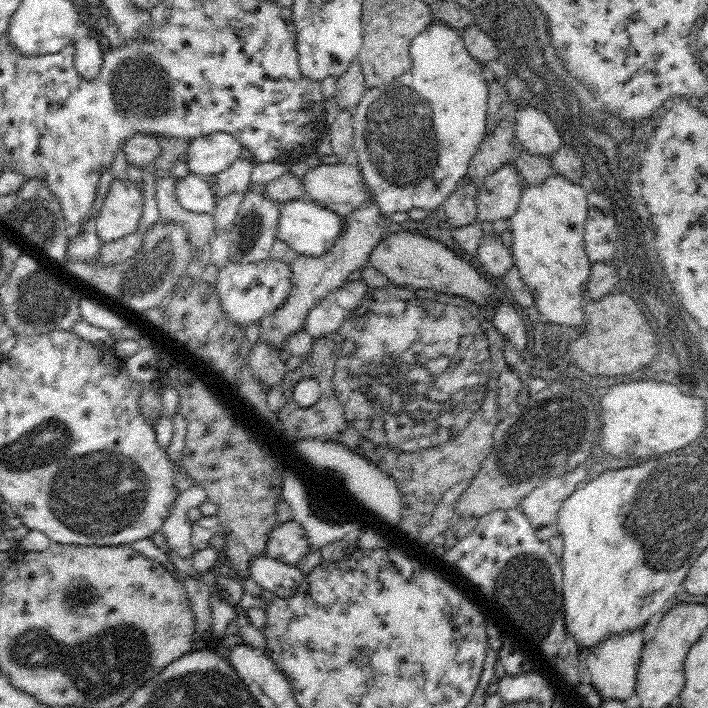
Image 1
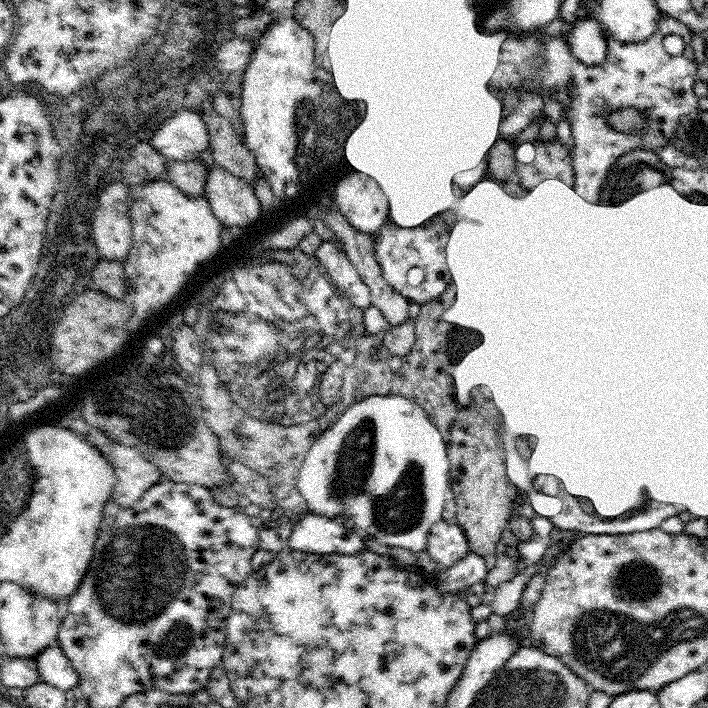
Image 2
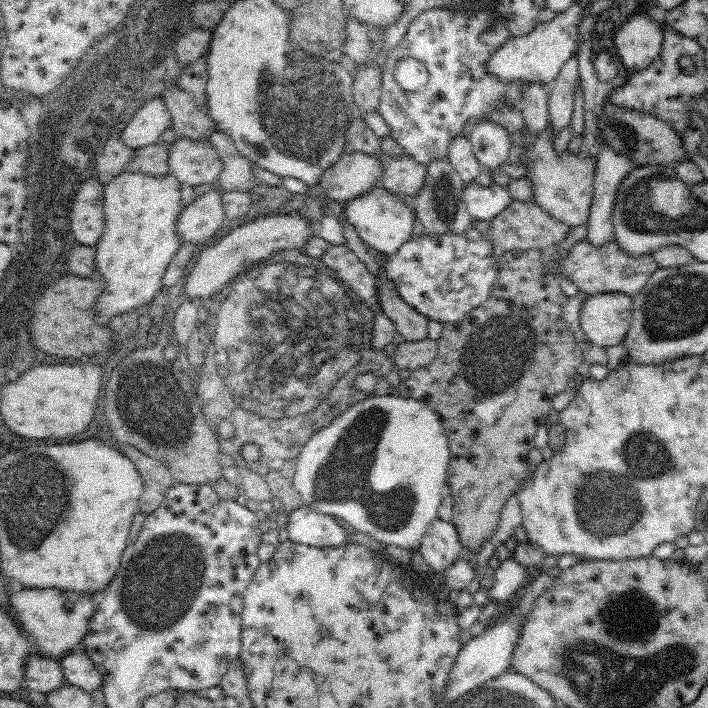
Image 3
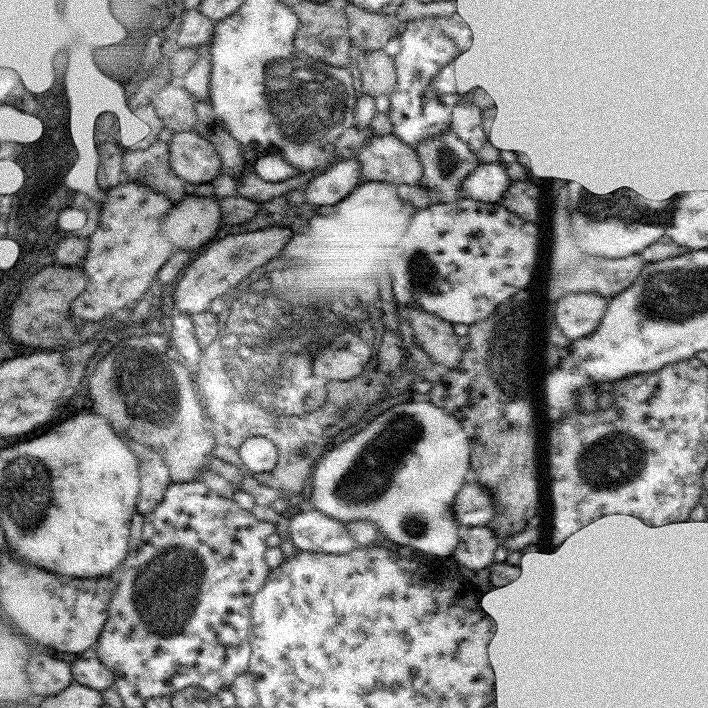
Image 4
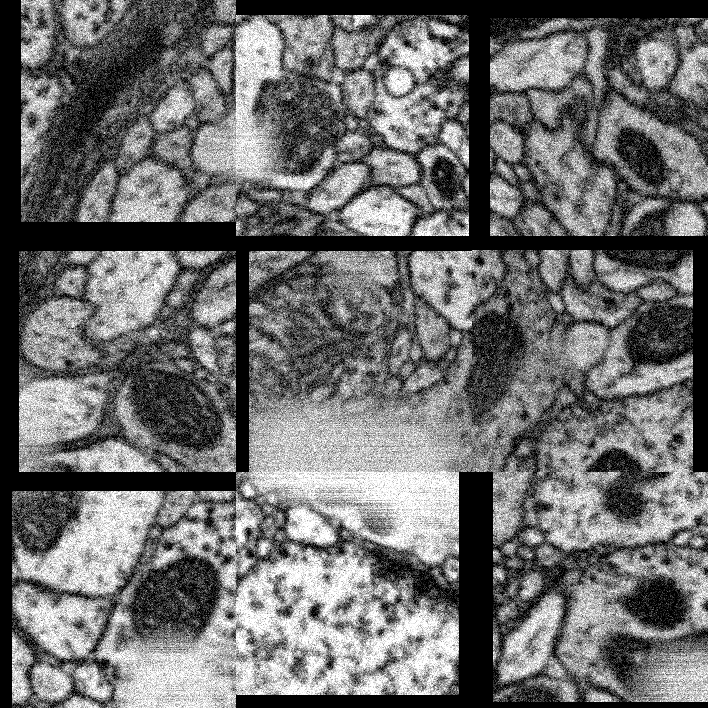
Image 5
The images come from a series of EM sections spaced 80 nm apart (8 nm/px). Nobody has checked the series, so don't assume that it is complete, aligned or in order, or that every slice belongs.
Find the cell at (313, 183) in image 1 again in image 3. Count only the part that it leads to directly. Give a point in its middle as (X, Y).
(357, 173)

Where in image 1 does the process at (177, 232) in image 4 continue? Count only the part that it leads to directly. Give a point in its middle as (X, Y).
(496, 259)

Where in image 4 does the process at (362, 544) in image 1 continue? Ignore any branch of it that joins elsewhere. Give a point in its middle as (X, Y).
(315, 533)

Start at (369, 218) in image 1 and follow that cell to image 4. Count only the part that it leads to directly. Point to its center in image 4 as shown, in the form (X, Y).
(435, 335)

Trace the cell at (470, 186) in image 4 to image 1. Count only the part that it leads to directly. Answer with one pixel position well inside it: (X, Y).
(192, 193)

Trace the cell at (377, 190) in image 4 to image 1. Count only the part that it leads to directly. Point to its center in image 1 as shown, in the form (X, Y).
(308, 227)

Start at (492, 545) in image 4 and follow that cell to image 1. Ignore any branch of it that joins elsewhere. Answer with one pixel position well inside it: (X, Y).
(286, 545)

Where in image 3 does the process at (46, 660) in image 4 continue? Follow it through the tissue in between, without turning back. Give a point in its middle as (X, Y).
(42, 675)

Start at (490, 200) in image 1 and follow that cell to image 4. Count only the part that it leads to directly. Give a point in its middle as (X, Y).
(194, 158)

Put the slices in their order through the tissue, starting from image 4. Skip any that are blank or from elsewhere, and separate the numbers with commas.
4, 5, 3, 2, 1

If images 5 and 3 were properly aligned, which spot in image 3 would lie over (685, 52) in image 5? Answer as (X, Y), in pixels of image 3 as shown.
(660, 41)

